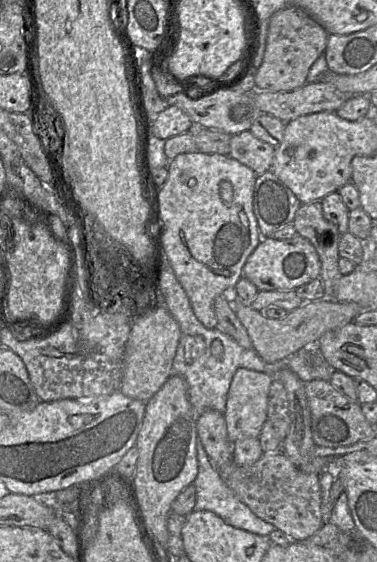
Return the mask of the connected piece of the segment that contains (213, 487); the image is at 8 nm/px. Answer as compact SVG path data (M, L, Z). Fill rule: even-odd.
M199 439L197 441L197 460L198 475L193 482L196 488L196 504L194 510L212 511L227 524L261 536L269 536L270 533L276 529L274 525L262 520L253 513L252 510L224 483L217 470L211 464L202 442Z

